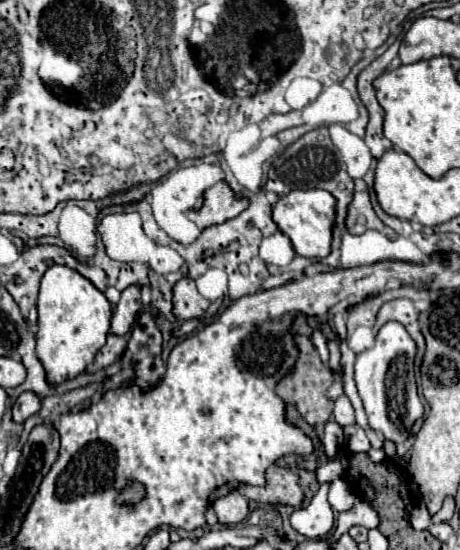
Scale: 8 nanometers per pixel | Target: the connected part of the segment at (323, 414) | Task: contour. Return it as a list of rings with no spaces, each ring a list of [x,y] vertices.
[[[297,337],[297,347],[301,351],[299,361],[295,365],[295,371],[291,375],[287,375],[279,385],[277,385],[277,395],[289,405],[293,403],[295,409],[301,413],[301,417],[315,427],[317,423],[327,423],[329,415],[333,413],[333,401],[327,397],[327,389],[333,385],[333,373],[329,371],[329,367],[321,361],[317,349],[313,347],[311,339],[307,337]]]

